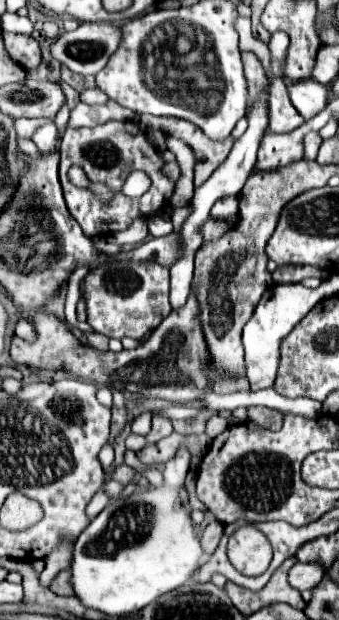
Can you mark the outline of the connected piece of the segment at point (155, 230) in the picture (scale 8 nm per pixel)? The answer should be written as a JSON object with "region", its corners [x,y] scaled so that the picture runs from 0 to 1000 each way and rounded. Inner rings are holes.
{"region":[[[457,347],[442,350],[437,369],[442,369],[442,376],[448,376],[454,382],[472,382],[472,379],[501,377],[510,373],[510,361],[501,355]]]}

